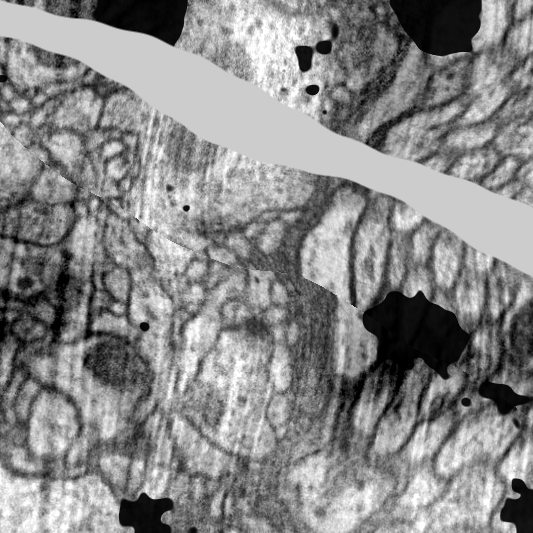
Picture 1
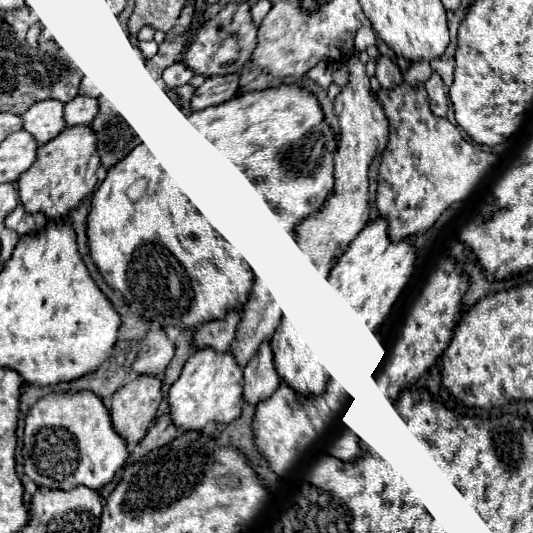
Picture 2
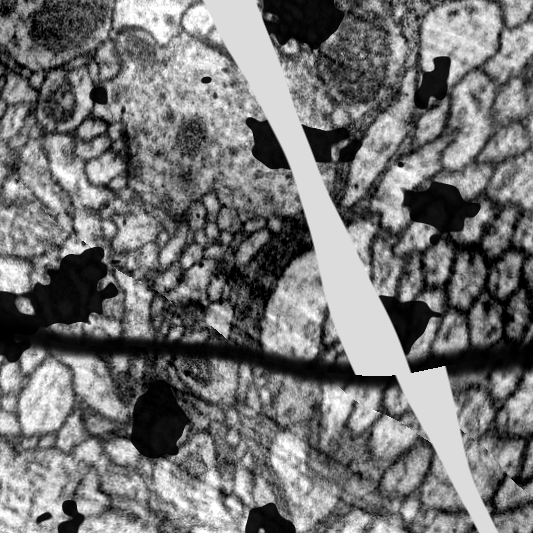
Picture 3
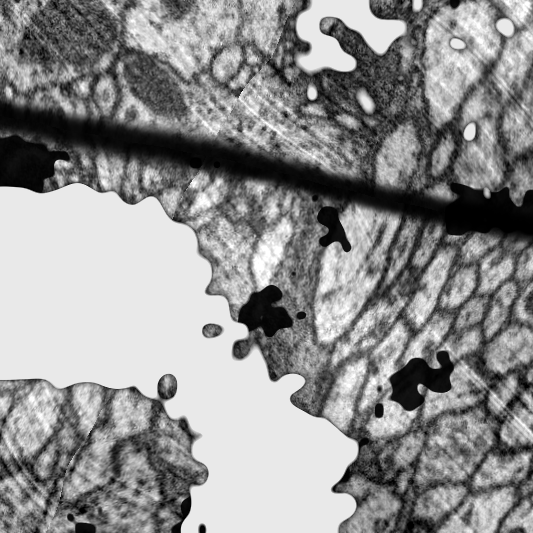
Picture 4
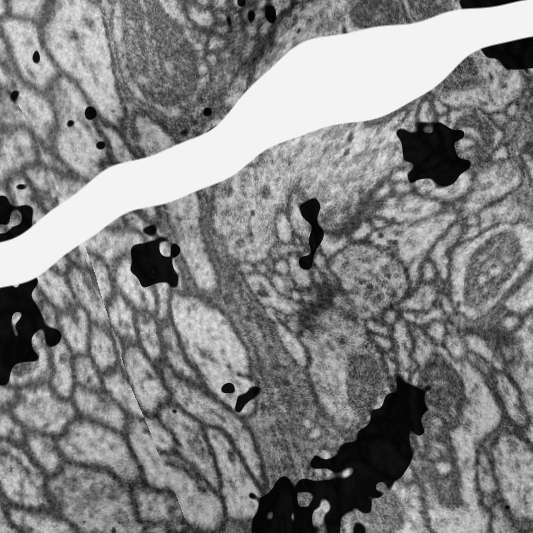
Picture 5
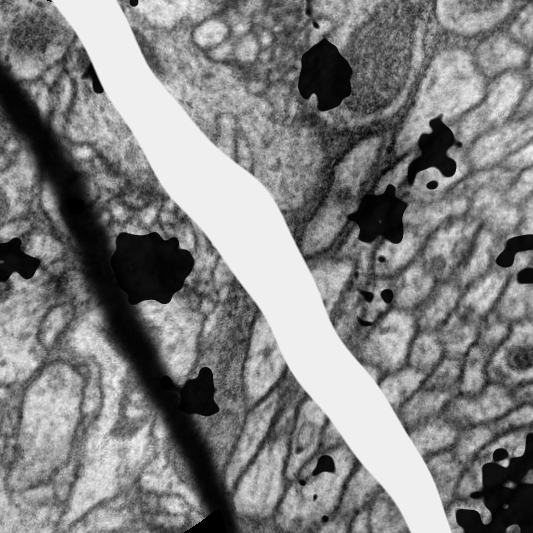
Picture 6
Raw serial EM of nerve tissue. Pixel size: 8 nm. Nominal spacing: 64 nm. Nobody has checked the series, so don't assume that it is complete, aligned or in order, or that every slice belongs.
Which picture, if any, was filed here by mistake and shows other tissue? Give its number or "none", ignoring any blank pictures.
2

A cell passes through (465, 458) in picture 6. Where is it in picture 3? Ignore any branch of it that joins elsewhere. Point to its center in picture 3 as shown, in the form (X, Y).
(504, 379)

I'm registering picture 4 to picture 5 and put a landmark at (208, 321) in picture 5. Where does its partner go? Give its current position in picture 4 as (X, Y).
(360, 222)

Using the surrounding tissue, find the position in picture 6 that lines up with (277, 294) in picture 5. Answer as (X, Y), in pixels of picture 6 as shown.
(214, 274)

